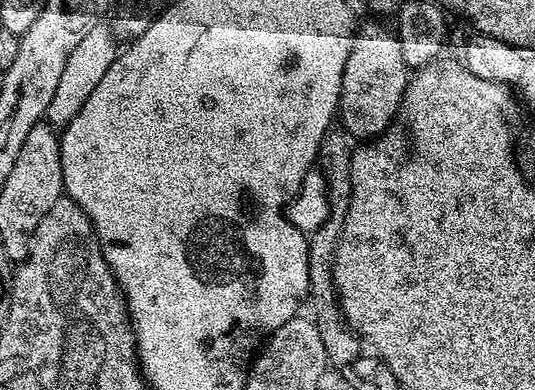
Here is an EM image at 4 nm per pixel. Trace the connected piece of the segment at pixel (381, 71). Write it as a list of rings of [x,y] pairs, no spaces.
[[[368,23],[365,27],[363,24],[354,36],[354,46],[346,61],[346,69],[342,73],[338,123],[356,141],[371,141],[393,126],[400,110],[400,103],[404,99],[404,91],[408,88],[410,71],[404,66],[397,36],[389,28],[388,31],[376,23]]]

